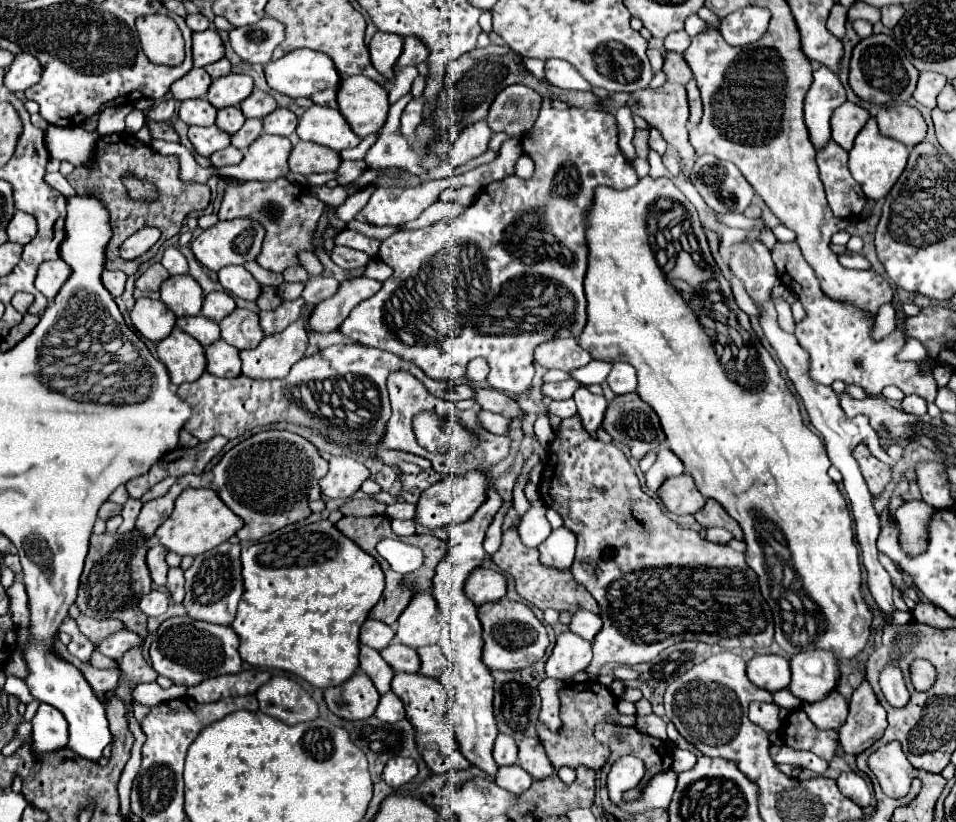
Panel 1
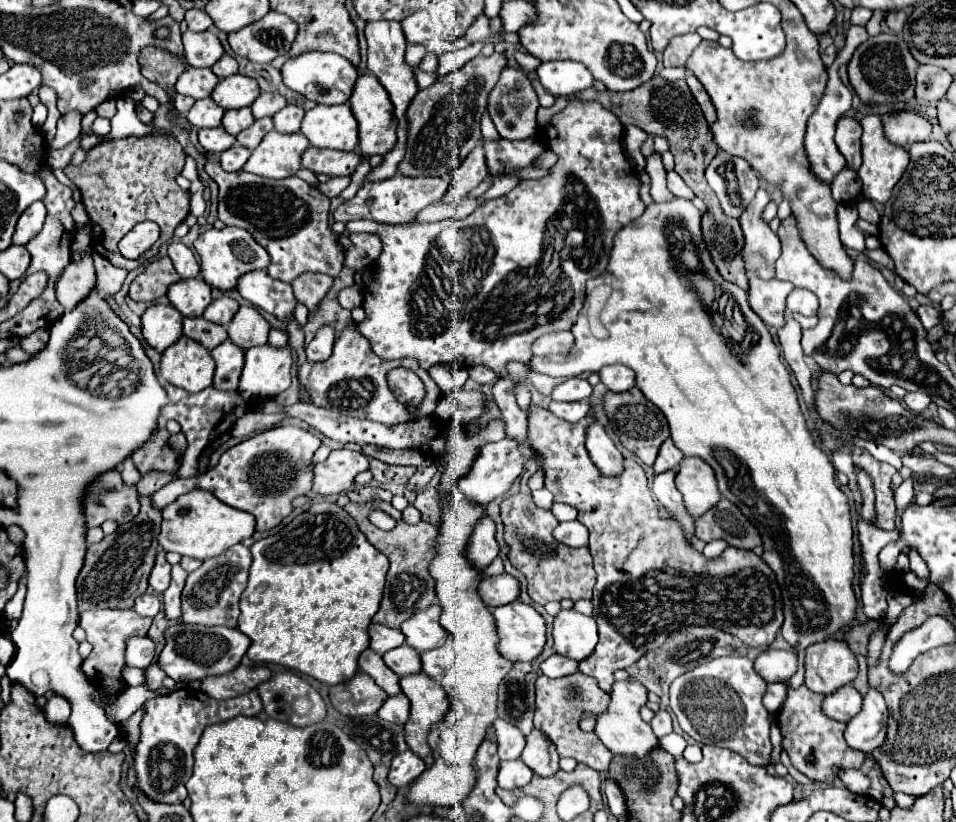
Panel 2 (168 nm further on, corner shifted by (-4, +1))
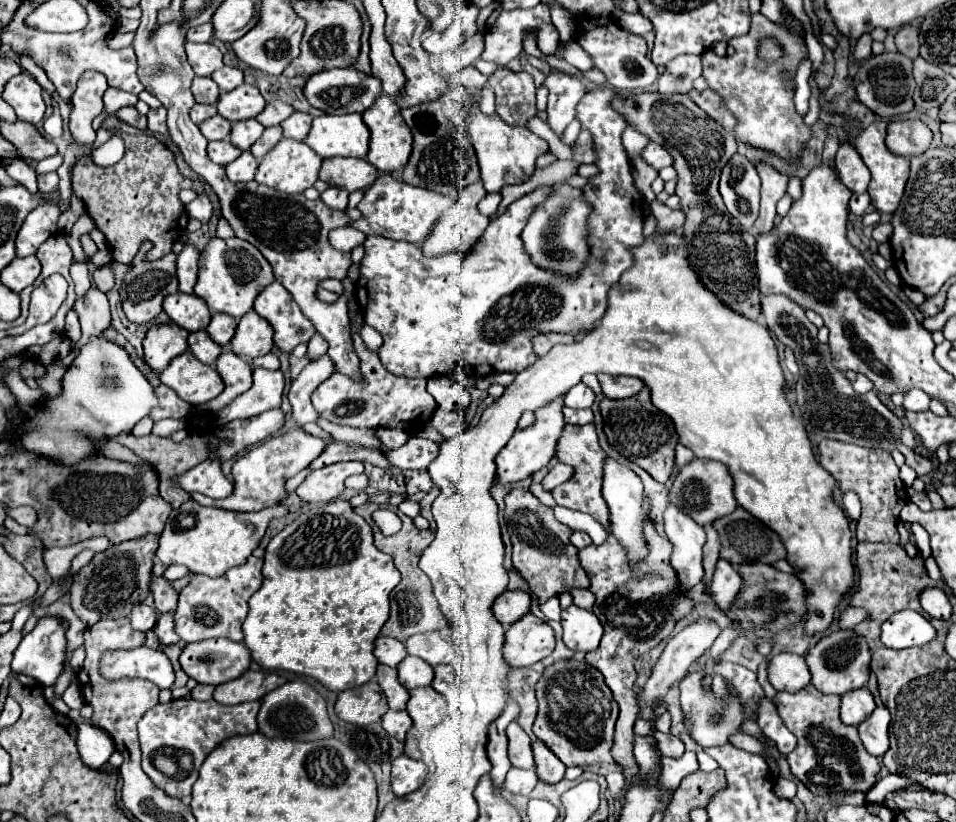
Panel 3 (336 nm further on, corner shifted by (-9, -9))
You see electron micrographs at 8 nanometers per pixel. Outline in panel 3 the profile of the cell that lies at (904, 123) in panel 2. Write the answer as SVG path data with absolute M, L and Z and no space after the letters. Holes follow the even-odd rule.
M893 120L887 128L885 144L893 154L913 158L931 146L933 134L921 120Z

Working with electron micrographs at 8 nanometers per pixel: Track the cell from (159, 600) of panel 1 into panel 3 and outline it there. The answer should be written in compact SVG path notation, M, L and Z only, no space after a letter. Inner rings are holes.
M135 604L135 608L133 608L133 612L131 612L129 618L131 618L133 628L147 632L157 622L157 610L151 608L151 606L147 606L147 604Z

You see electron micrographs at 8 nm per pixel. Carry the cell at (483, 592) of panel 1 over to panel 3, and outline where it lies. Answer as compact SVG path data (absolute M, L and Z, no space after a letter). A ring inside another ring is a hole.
M505 590L493 604L493 614L507 628L529 612L531 596L523 590Z

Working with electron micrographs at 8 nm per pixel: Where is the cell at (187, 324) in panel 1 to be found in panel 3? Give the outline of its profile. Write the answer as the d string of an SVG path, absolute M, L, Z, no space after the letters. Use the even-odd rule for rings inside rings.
M197 330L197 332L189 334L189 350L195 354L197 360L201 360L203 364L213 366L213 362L223 352L223 346L213 342L211 336L207 334L207 330Z

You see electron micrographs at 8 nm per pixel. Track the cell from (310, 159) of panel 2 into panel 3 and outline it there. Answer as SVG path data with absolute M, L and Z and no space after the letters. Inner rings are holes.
M327 158L319 170L319 180L347 192L367 188L375 182L375 178L377 168L365 158Z

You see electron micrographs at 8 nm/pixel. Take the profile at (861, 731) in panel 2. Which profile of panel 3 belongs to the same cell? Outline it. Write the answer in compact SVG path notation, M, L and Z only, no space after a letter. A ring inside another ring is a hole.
M877 706L873 714L857 726L865 750L877 758L881 758L889 748L889 722L889 710L885 706Z

